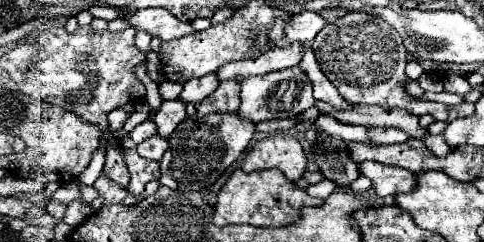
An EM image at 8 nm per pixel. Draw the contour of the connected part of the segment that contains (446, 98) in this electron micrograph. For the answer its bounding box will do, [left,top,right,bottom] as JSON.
[418,91,463,106]

